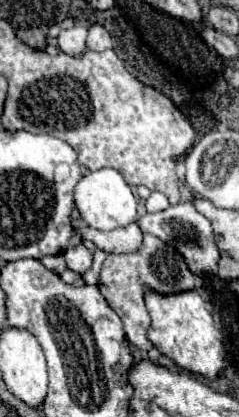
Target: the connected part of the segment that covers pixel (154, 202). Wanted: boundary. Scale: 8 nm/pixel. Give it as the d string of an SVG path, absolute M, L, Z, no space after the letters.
M154 191L154 193L146 199L146 209L148 209L150 213L164 211L168 205L170 205L170 203L168 203L168 199L166 199L162 193L158 193L158 191Z

